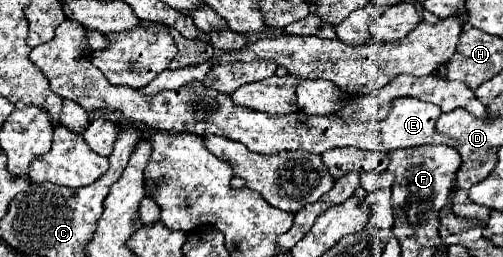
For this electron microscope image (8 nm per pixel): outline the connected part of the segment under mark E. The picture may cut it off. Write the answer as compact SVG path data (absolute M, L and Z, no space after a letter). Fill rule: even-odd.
M64 20L56 28L54 40L32 48L30 60L48 78L52 92L56 92L62 98L78 102L88 112L96 108L122 110L122 114L128 120L142 122L154 130L194 132L198 136L216 134L222 138L242 142L248 150L256 154L276 154L276 152L298 150L298 148L310 154L324 154L326 150L340 148L340 146L352 146L358 150L378 150L378 152L390 152L396 148L412 148L412 146L426 146L426 144L454 146L450 138L440 136L434 130L436 120L442 114L440 106L422 102L418 98L392 100L388 118L380 122L342 120L338 114L308 116L300 110L284 116L270 116L266 112L236 106L230 96L206 88L202 86L202 82L190 82L190 86L182 86L178 90L168 90L154 98L146 98L138 94L138 90L134 88L110 84L100 74L100 70L90 62L90 52L88 50L84 52L84 28L76 20Z

